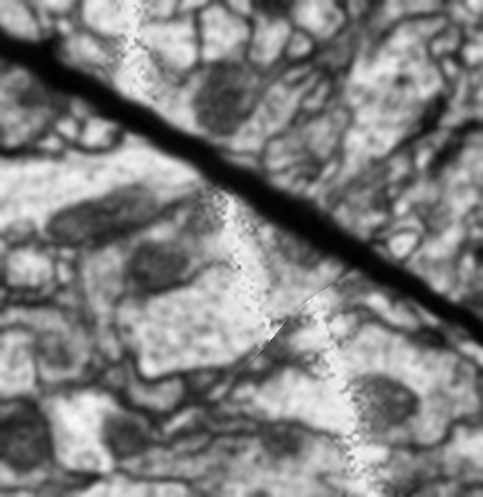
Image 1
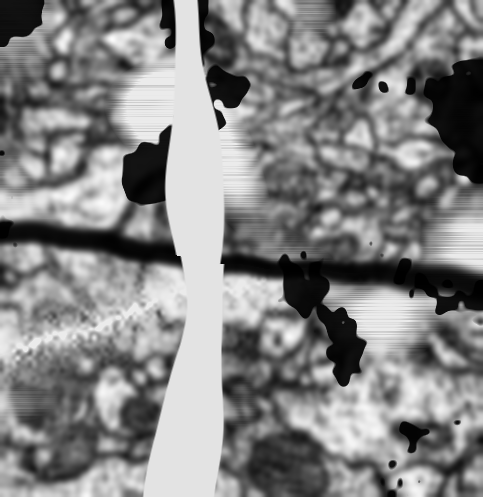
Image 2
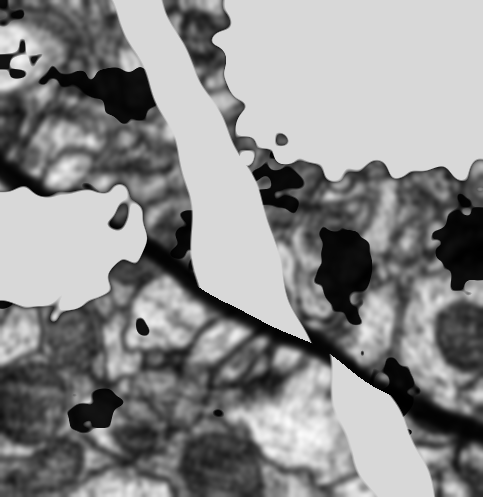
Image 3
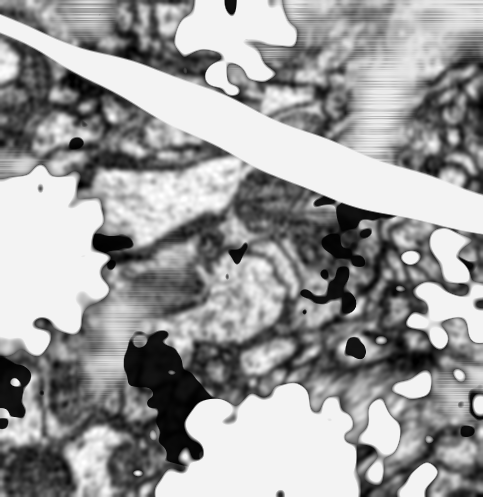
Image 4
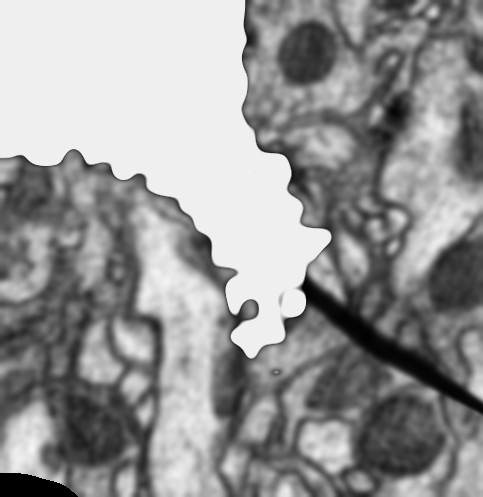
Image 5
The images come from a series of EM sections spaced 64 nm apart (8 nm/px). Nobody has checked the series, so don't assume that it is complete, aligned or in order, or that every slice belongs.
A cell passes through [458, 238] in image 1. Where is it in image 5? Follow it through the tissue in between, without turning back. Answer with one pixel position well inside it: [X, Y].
[299, 49]

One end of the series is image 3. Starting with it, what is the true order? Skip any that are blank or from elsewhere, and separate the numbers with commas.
3, 2, 5, 4, 1

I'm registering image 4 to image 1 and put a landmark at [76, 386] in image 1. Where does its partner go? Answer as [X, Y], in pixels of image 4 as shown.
[80, 424]

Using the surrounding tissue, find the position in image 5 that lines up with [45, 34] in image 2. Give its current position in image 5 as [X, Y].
[7, 337]

